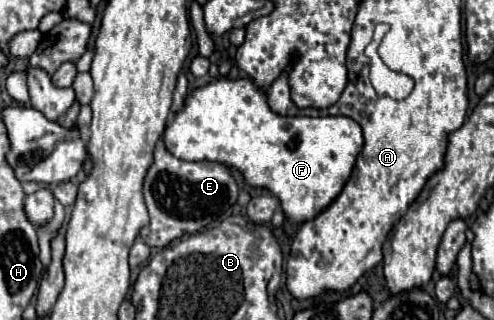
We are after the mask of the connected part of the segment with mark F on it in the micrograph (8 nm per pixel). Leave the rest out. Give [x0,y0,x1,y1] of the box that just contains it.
[164,79,364,223]

